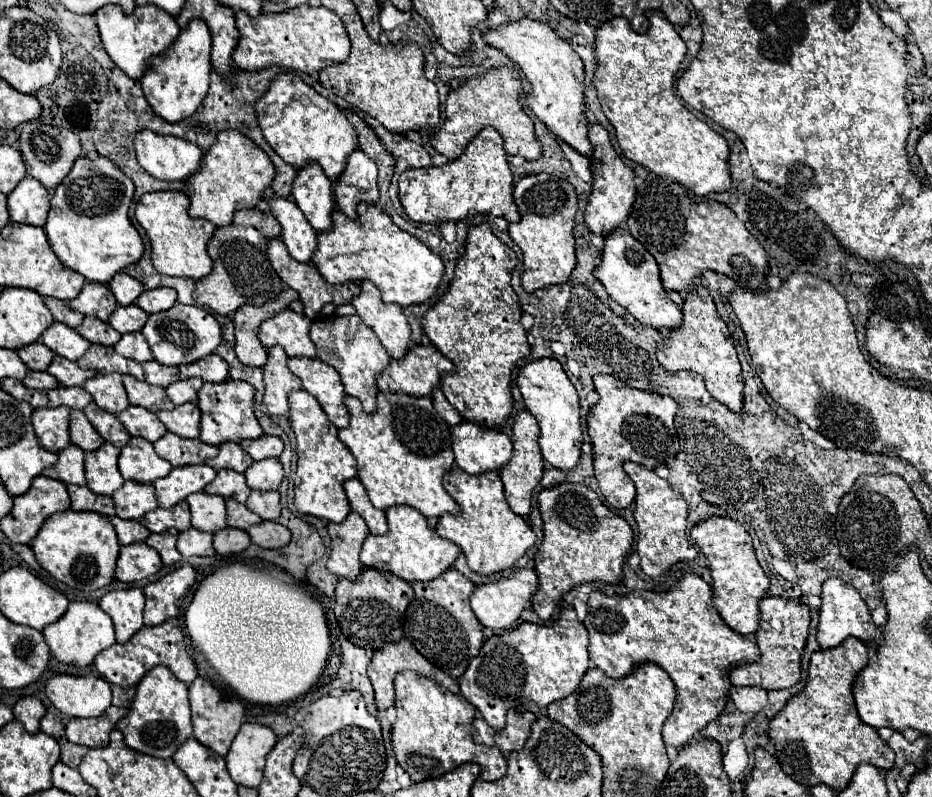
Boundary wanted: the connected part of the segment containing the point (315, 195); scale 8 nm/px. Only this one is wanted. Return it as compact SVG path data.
M308 164L298 170L292 196L316 232L328 232L332 228L332 212L336 206L334 186L318 164Z

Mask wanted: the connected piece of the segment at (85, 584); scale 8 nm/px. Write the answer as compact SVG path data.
M66 510L52 514L44 522L32 542L32 550L40 566L56 580L78 590L98 590L114 580L114 566L120 544L116 540L116 530L106 516L96 516L96 512Z

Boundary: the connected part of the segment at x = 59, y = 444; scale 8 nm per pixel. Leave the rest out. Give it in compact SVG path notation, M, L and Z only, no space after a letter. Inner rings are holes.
M58 406L58 408L36 408L32 412L32 426L38 436L38 442L52 452L60 452L70 444L68 436L68 424L70 424L70 408Z

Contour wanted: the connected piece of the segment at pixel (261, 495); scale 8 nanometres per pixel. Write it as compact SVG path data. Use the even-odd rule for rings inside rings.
M252 490L246 500L248 510L256 512L262 520L278 520L280 516L280 494L268 490Z

